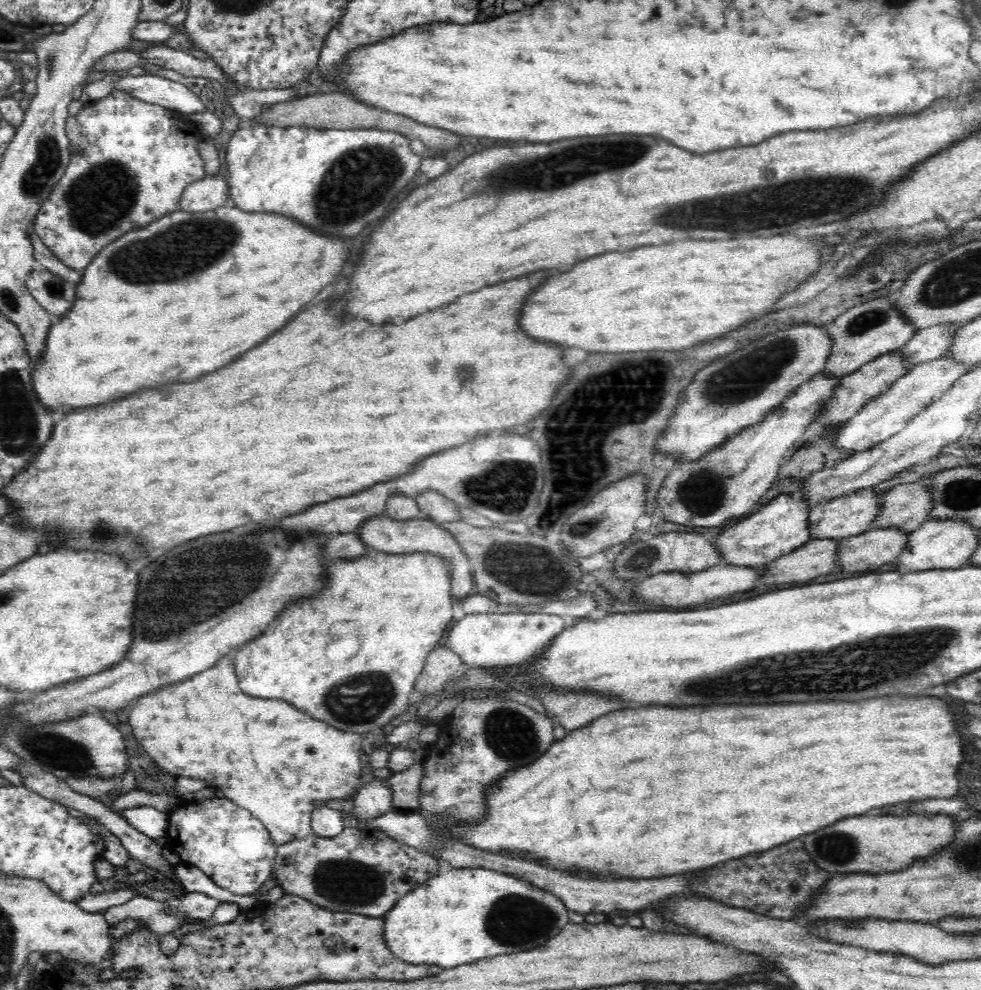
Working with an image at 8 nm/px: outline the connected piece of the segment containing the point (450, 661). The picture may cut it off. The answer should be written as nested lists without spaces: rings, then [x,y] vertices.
[[[438,646],[428,654],[424,670],[415,684],[415,695],[440,692],[465,669],[462,659],[447,646]]]

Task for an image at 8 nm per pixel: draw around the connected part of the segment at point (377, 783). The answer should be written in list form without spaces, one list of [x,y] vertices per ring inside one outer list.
[[[374,778],[353,796],[353,815],[360,822],[369,822],[393,810],[392,791],[387,780]]]

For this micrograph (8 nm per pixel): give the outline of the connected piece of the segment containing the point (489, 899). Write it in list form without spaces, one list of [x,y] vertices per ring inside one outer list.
[[[452,868],[405,894],[384,914],[384,940],[394,956],[412,964],[435,969],[461,965],[532,950],[546,944],[567,924],[568,909],[556,895],[539,889],[526,879],[485,868]]]

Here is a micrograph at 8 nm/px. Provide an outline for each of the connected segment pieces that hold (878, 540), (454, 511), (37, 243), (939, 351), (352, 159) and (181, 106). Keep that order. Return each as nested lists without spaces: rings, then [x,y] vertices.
[[[894,528],[871,529],[837,542],[836,565],[840,572],[871,572],[879,566],[896,562],[906,550],[910,533]]]
[[[434,490],[422,492],[420,496],[416,496],[415,500],[422,515],[425,514],[426,518],[432,519],[436,524],[461,521],[459,507]]]
[[[30,228],[30,241],[34,249],[34,258],[37,265],[47,269],[78,286],[84,274],[83,269],[74,270],[66,265],[41,241],[37,233]]]
[[[946,324],[946,326],[936,325],[919,330],[899,349],[901,358],[905,358],[905,362],[909,362],[913,367],[922,362],[932,362],[947,356],[958,328],[960,324],[950,324],[950,326]]]
[[[242,119],[238,124],[237,130],[231,136],[226,153],[228,178],[228,194],[229,203],[232,206],[238,206],[242,210],[248,212],[280,212],[280,214],[290,214],[292,218],[300,220],[302,224],[310,226],[314,232],[324,234],[324,236],[356,236],[364,230],[364,226],[380,216],[386,214],[388,204],[398,196],[398,192],[402,192],[406,188],[406,184],[412,180],[420,168],[422,156],[412,153],[410,149],[411,139],[392,131],[380,129],[371,129],[370,127],[362,127],[361,129],[336,130],[324,128],[322,130],[308,126],[271,126],[271,124],[263,124],[259,120]]]
[[[126,75],[114,84],[130,96],[148,104],[157,104],[178,113],[192,114],[206,111],[206,104],[190,88],[157,75]]]

